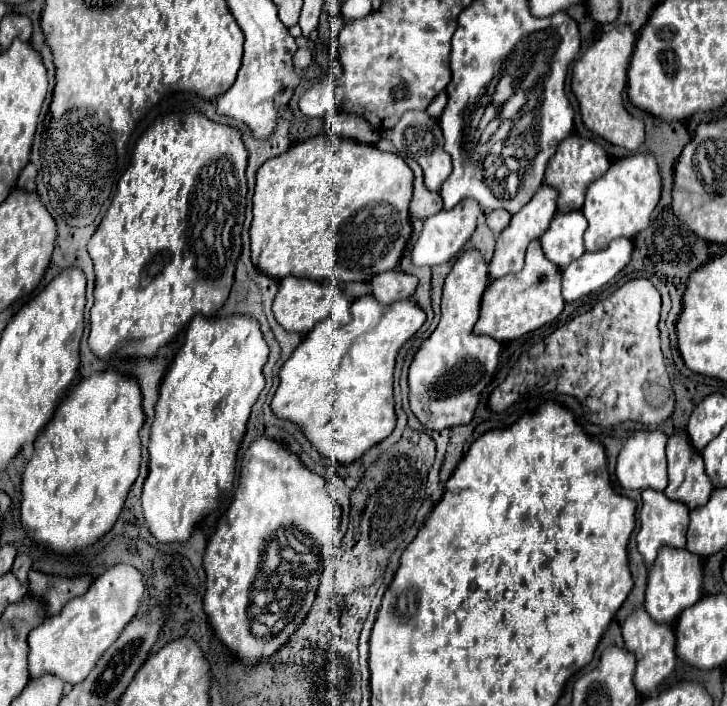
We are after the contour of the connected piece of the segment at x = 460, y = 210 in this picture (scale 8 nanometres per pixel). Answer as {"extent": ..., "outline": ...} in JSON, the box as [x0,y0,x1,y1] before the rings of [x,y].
{"extent":[411,199,481,267],"outline":[[[465,199],[465,201],[461,201],[459,205],[455,205],[449,211],[443,209],[441,213],[435,213],[433,217],[427,217],[421,235],[413,245],[411,261],[415,265],[429,265],[429,267],[439,265],[439,263],[447,263],[451,257],[455,257],[461,251],[465,241],[473,235],[479,213],[481,213],[479,203],[475,199]]]}

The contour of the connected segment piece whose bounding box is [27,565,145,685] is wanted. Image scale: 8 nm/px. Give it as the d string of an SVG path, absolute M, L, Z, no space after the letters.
M115 565L107 569L99 579L91 583L85 595L73 597L73 601L69 601L59 615L47 617L29 633L27 643L31 679L51 673L73 685L81 683L91 673L105 649L113 645L123 627L133 619L143 591L143 575L135 567Z

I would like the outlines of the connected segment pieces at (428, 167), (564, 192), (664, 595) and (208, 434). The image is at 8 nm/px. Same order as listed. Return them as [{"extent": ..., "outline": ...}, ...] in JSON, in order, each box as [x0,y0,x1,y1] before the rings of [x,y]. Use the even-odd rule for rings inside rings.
[{"extent":[387,111,451,191],"outline":[[[407,111],[401,117],[401,121],[391,131],[387,131],[387,135],[389,135],[389,139],[393,141],[393,145],[397,147],[399,153],[413,157],[421,165],[423,175],[425,175],[425,179],[423,179],[425,187],[429,191],[439,191],[441,183],[451,173],[451,157],[443,151],[443,133],[441,133],[439,121],[429,117],[425,111]]]},{"extent":[545,135,611,213],"outline":[[[569,135],[565,141],[561,141],[561,145],[557,147],[557,153],[553,155],[553,159],[547,165],[545,171],[545,181],[549,187],[559,191],[559,201],[557,201],[557,211],[559,213],[569,213],[569,211],[579,211],[583,201],[585,201],[585,191],[589,187],[589,183],[593,183],[597,177],[603,177],[603,173],[609,169],[611,161],[607,157],[607,153],[603,151],[601,145],[597,145],[595,141],[583,139],[579,135]]]},{"extent":[645,549,701,625],"outline":[[[661,549],[657,561],[649,569],[649,583],[645,591],[645,609],[649,617],[657,623],[673,625],[681,611],[689,605],[695,605],[701,599],[701,557],[689,553],[687,549]]]},{"extent":[141,315,269,543],"outline":[[[195,315],[189,323],[185,343],[175,355],[159,389],[149,441],[149,475],[141,493],[145,523],[159,543],[185,543],[199,521],[215,511],[225,483],[233,483],[237,451],[247,429],[247,419],[265,387],[261,369],[267,363],[267,355],[269,347],[261,335],[259,323],[251,317],[233,315],[209,319]]]}]

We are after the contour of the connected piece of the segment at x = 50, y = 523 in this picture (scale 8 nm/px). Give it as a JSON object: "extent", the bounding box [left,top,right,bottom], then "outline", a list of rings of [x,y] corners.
{"extent":[21,369,145,553],"outline":[[[115,369],[91,375],[69,391],[67,399],[57,407],[51,423],[47,423],[45,431],[37,437],[33,457],[23,471],[21,523],[33,541],[47,545],[55,553],[69,553],[97,543],[115,525],[125,497],[139,475],[139,431],[143,423],[145,413],[137,381]]]}

